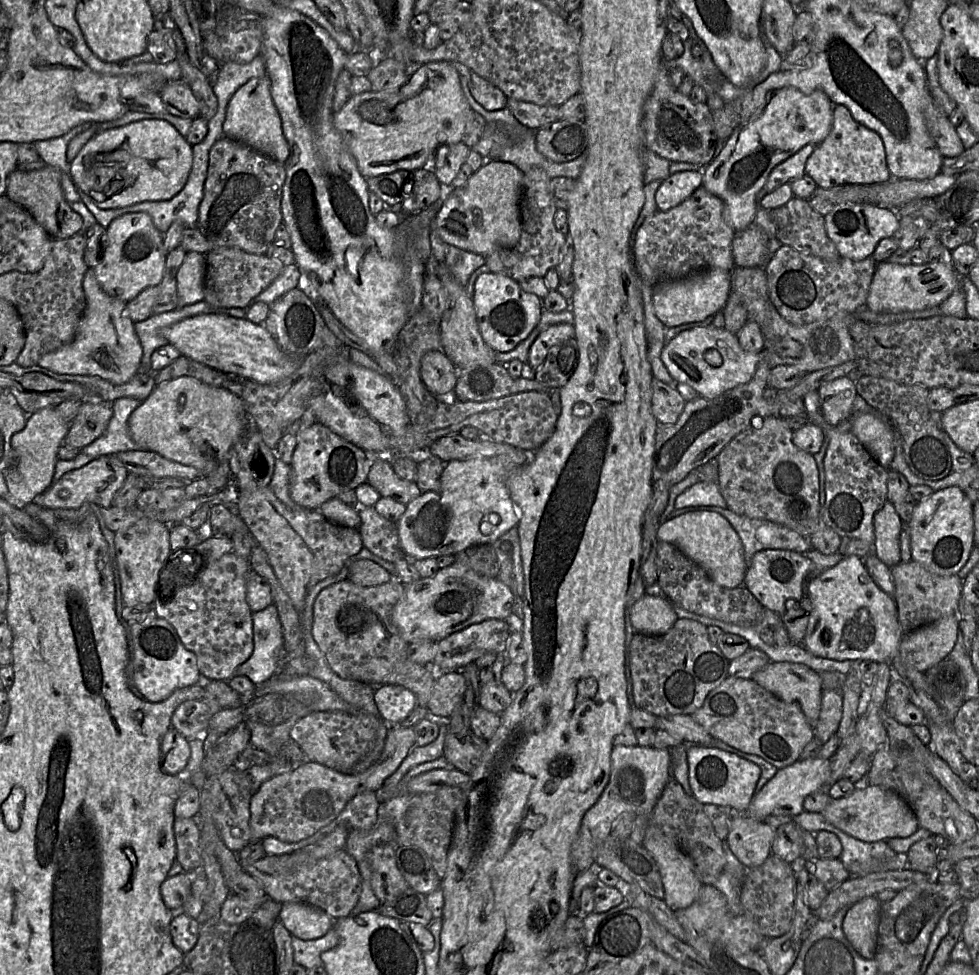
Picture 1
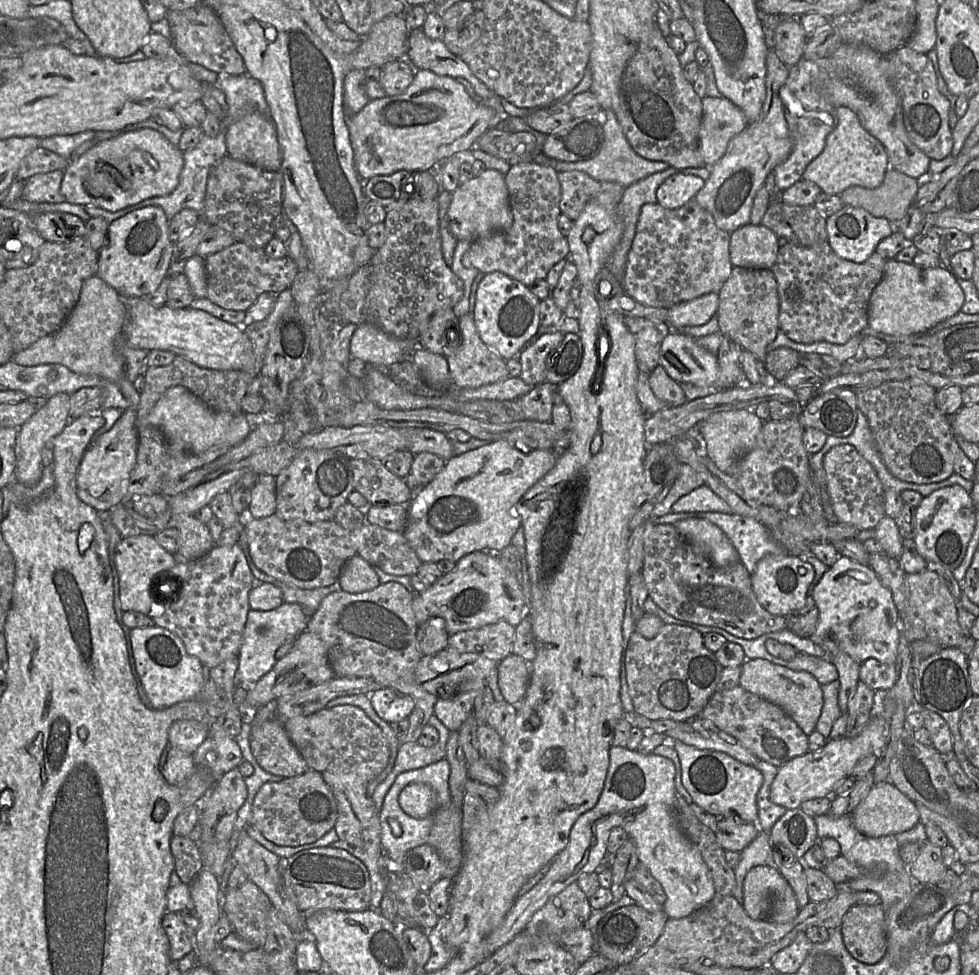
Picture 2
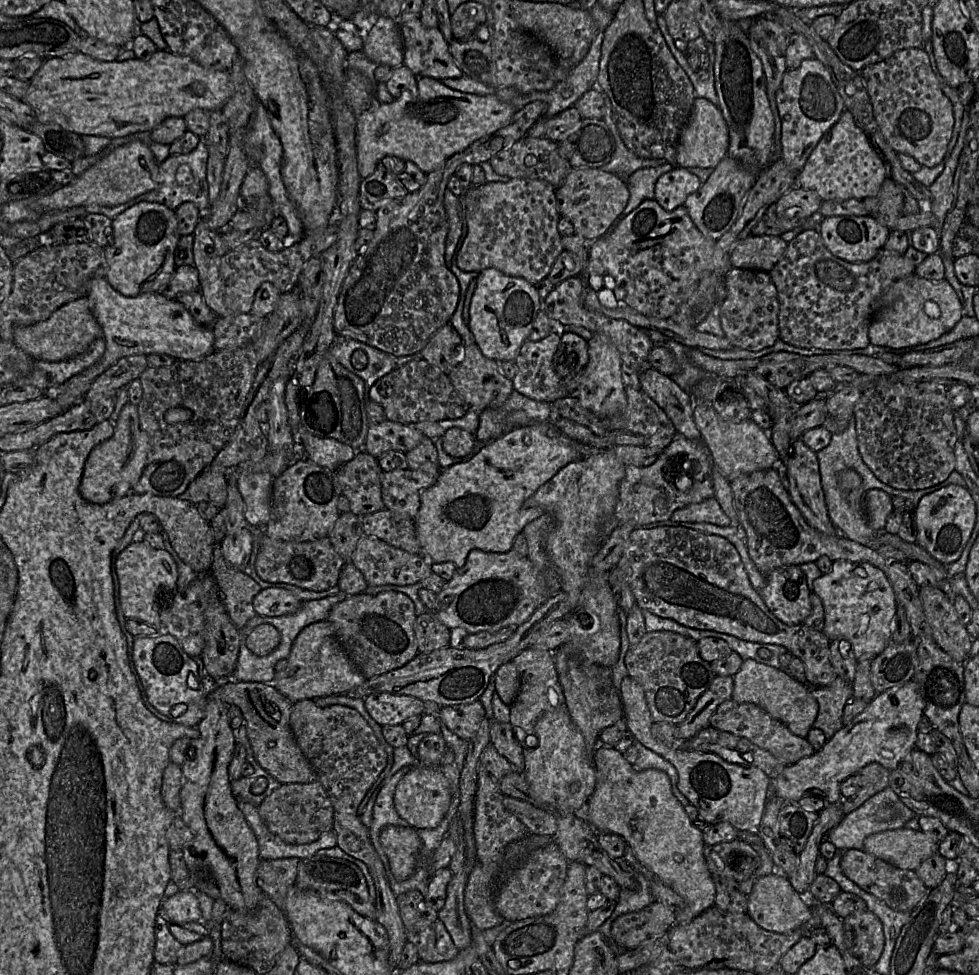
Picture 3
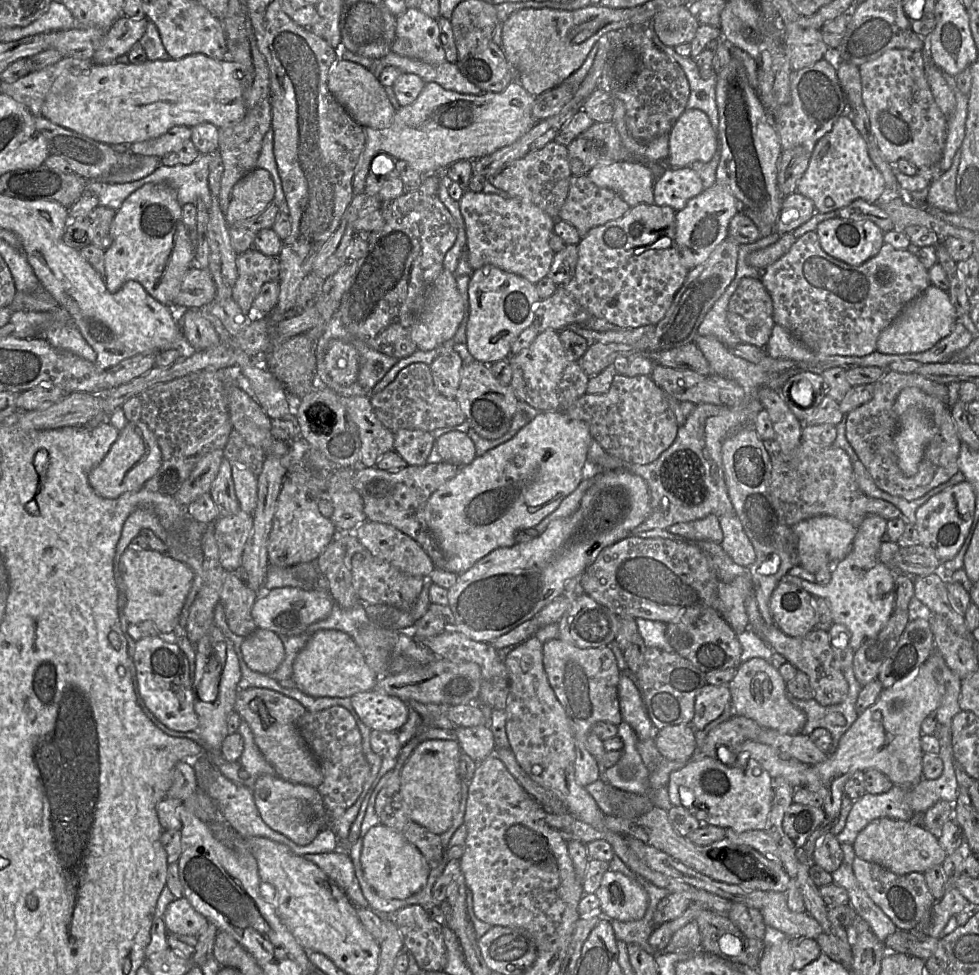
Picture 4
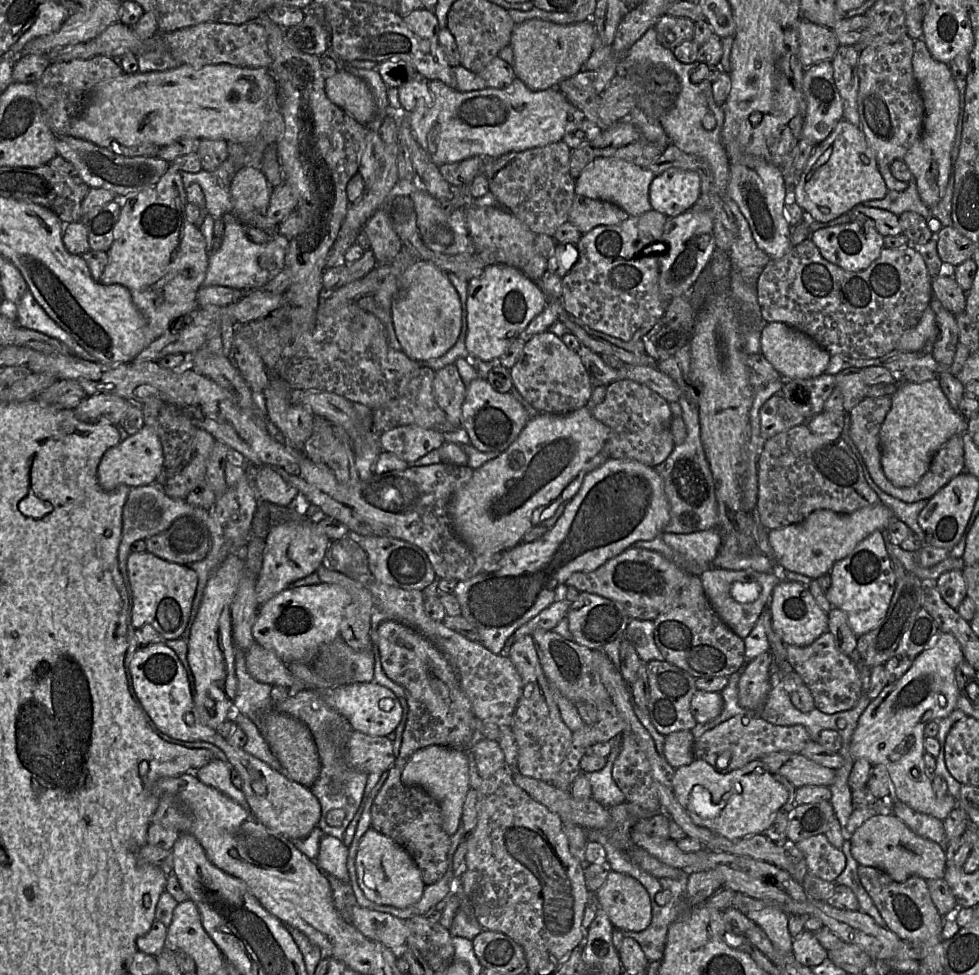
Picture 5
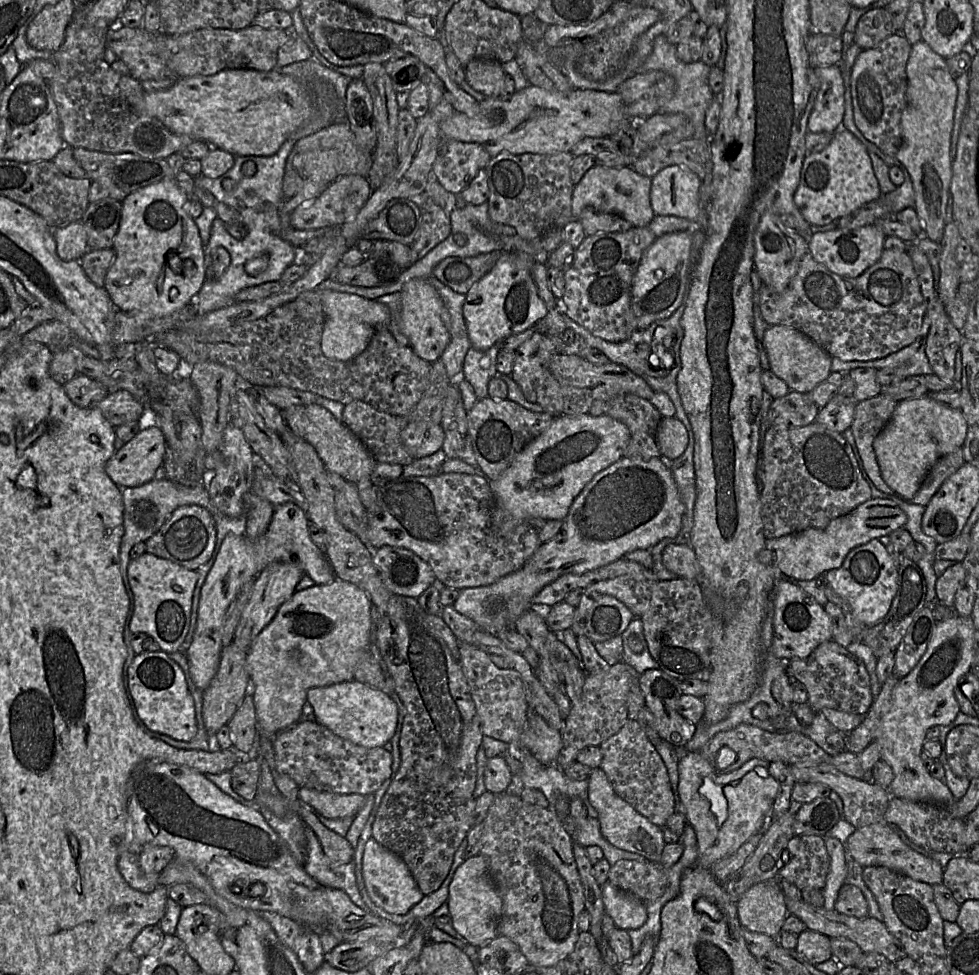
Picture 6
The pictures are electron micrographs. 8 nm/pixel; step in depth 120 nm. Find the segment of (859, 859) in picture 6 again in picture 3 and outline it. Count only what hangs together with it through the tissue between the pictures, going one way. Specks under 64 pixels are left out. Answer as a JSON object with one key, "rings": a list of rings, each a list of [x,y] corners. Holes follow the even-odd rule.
{"rings":[[[899,828],[869,835],[864,840],[863,851],[897,868],[916,870],[925,859],[938,852],[938,843],[921,830]]]}

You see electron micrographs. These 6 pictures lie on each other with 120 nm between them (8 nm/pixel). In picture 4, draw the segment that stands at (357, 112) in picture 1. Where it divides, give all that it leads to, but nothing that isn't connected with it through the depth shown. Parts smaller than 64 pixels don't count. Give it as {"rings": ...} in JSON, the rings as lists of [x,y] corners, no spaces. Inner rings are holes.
{"rings":[[[518,81],[510,83],[502,92],[485,92],[480,95],[460,94],[444,89],[435,82],[426,83],[412,104],[396,110],[389,127],[384,129],[365,128],[366,143],[352,181],[354,193],[358,194],[364,190],[366,177],[370,171],[370,163],[379,153],[391,155],[396,160],[406,160],[414,170],[424,176],[430,173],[444,172],[447,167],[457,161],[473,161],[511,145],[536,124],[532,116],[534,101],[535,96],[529,94]]]}

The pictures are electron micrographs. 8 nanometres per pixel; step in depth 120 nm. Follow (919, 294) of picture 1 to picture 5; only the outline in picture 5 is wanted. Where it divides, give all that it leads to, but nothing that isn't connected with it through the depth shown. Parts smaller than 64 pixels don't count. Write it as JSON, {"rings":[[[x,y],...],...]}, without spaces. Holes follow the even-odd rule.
{"rings":[[[929,306],[924,311],[919,323],[906,330],[897,344],[897,350],[914,352],[921,350],[927,342],[935,342],[938,337],[938,327],[935,313]]]}

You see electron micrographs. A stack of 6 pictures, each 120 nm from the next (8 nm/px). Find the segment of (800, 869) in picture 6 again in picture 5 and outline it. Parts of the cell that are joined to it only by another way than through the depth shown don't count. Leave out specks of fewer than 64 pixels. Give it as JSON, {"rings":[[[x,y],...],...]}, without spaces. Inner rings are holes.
{"rings":[[[825,833],[803,839],[792,845],[803,853],[807,873],[811,875],[835,882],[845,868],[845,854],[828,841]]]}

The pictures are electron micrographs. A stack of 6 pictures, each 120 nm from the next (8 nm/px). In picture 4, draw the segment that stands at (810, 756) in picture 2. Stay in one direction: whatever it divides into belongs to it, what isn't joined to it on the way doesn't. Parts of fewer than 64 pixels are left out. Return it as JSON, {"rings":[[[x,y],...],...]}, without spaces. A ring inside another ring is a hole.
{"rings":[[[938,651],[928,657],[918,672],[906,683],[883,689],[876,702],[861,713],[851,727],[842,735],[835,752],[828,753],[827,758],[809,766],[808,779],[804,787],[823,798],[823,810],[826,818],[837,820],[840,815],[845,782],[857,771],[876,769],[881,771],[896,786],[915,787],[923,777],[921,748],[921,724],[923,720],[935,713],[942,699],[939,684],[939,668],[944,666],[944,659]]]}

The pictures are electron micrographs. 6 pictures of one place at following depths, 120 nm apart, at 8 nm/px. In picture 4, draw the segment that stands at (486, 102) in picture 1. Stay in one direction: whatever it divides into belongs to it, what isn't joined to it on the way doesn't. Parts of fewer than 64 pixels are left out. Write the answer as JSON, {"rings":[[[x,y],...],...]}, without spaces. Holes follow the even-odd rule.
{"rings":[[[419,8],[407,9],[395,18],[395,33],[417,50],[417,58],[411,59],[430,65],[446,62],[438,19],[427,16]]]}

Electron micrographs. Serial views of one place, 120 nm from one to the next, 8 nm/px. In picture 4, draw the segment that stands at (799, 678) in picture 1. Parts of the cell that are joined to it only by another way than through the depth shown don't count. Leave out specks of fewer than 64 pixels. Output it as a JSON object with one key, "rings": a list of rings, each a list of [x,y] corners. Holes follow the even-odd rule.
{"rings":[[[752,658],[743,662],[729,683],[732,717],[744,716],[756,721],[761,727],[785,734],[799,734],[807,721],[806,714],[789,700],[787,683],[769,661]]]}

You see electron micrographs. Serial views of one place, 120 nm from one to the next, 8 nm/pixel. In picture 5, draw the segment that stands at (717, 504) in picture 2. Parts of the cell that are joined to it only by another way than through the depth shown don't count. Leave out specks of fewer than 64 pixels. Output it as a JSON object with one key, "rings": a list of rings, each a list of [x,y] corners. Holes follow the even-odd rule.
{"rings":[[[717,527],[690,534],[664,532],[663,542],[685,558],[697,564],[712,563],[722,543],[722,534]]]}

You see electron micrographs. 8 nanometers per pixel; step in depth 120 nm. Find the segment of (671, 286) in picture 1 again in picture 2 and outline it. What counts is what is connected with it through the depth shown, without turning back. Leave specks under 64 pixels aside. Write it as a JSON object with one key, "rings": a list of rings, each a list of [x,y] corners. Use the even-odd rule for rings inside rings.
{"rings":[[[708,293],[668,309],[667,323],[672,329],[707,323],[717,313],[719,293]]]}

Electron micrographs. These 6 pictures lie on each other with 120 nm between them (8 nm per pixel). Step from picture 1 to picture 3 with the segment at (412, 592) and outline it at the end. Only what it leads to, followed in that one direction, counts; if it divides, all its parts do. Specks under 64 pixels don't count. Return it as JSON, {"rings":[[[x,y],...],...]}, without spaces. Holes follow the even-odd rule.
{"rings":[[[513,549],[504,552],[472,550],[463,567],[456,569],[445,588],[437,595],[438,604],[434,610],[437,618],[449,629],[461,629],[469,634],[482,631],[495,632],[507,626],[518,627],[528,620],[541,604],[549,599],[546,582],[528,557],[519,555]]]}

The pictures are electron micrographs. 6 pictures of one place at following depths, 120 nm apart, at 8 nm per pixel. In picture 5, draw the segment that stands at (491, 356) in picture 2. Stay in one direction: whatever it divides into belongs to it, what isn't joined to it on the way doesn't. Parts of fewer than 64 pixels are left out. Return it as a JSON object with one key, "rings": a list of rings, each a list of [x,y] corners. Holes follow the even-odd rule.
{"rings":[[[477,377],[466,389],[461,426],[467,431],[471,444],[481,452],[502,453],[517,439],[531,415],[510,392],[497,392],[487,379]]]}

